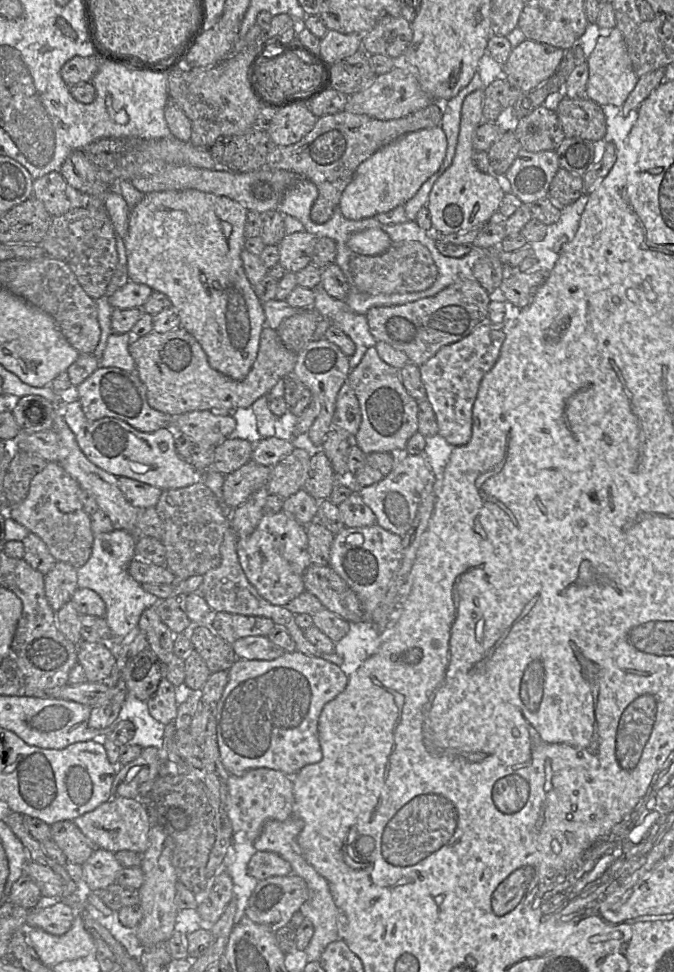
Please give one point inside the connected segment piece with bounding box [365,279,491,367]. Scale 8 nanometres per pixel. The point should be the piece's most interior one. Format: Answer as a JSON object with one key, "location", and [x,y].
{"location":[419,329]}

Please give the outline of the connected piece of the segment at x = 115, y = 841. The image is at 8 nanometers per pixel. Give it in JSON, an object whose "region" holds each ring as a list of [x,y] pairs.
{"region":[[[112,796],[110,800],[100,804],[94,810],[75,818],[73,823],[92,841],[96,848],[111,852],[130,850],[143,853],[149,846],[148,833],[151,823],[140,800]]]}

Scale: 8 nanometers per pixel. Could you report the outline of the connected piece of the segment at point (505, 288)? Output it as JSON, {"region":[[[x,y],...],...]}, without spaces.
{"region":[[[519,271],[503,278],[499,289],[505,302],[510,302],[515,307],[522,309],[530,303],[545,280],[546,276],[543,272],[527,273]]]}

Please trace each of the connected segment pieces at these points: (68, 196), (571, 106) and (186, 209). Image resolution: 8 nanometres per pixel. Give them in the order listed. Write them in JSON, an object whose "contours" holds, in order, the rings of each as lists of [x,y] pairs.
{"contours":[[[[55,171],[34,179],[33,197],[40,200],[52,216],[65,214],[75,208],[104,208],[103,197],[92,197],[76,190],[60,172]]],[[[564,97],[557,106],[556,114],[565,137],[579,137],[592,142],[603,139],[606,119],[602,107],[587,97]]],[[[195,189],[152,192],[130,209],[124,237],[130,281],[165,294],[179,314],[181,328],[199,342],[210,366],[237,381],[251,370],[258,355],[261,331],[266,326],[262,302],[245,274],[241,259],[248,211],[228,197]]]]}

